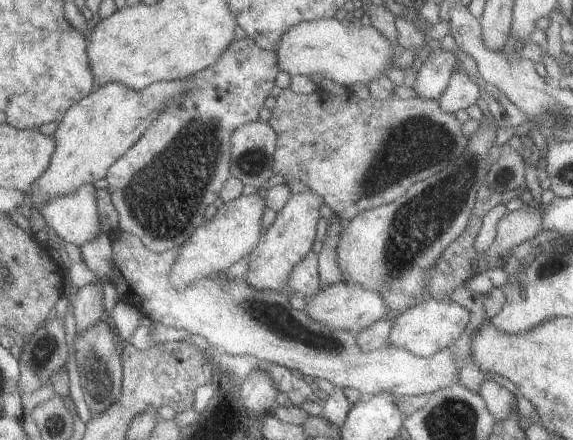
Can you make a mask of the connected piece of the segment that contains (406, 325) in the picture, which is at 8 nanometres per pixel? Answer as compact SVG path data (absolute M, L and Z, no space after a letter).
M428 297L424 302L404 310L392 320L387 345L407 349L417 356L430 357L454 344L469 324L470 317L469 310L456 302Z

